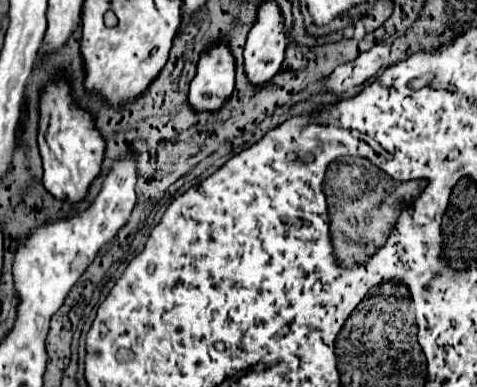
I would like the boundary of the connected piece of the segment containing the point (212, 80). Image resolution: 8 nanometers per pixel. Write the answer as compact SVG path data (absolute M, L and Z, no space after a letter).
M219 43L201 55L197 65L197 77L191 81L189 107L193 111L219 111L231 97L235 83L233 55L227 43Z

